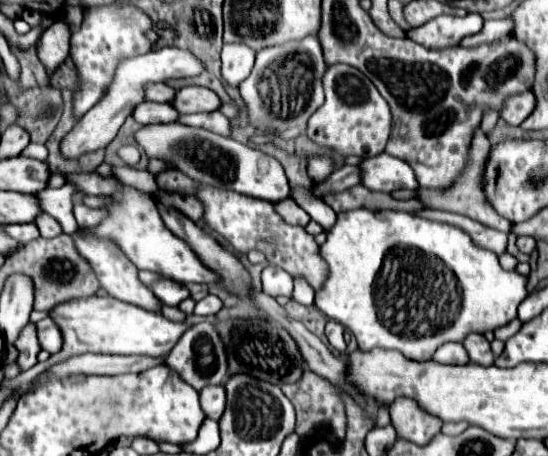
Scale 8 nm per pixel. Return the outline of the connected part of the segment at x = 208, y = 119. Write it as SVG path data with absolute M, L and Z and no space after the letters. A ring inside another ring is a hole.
M219 111L213 113L193 113L193 115L179 115L179 121L183 125L191 125L191 127L201 127L207 131L213 131L217 135L229 137L229 119L225 115L221 115Z

